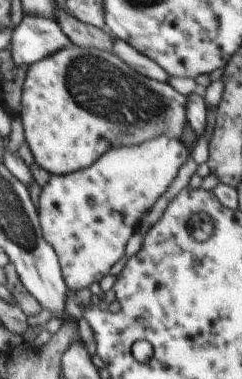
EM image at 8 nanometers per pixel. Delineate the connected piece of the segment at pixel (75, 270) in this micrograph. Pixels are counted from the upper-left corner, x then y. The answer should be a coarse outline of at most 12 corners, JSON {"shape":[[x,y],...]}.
{"shape":[[164,135],[51,174],[43,237],[71,292],[109,275],[190,152]]}

